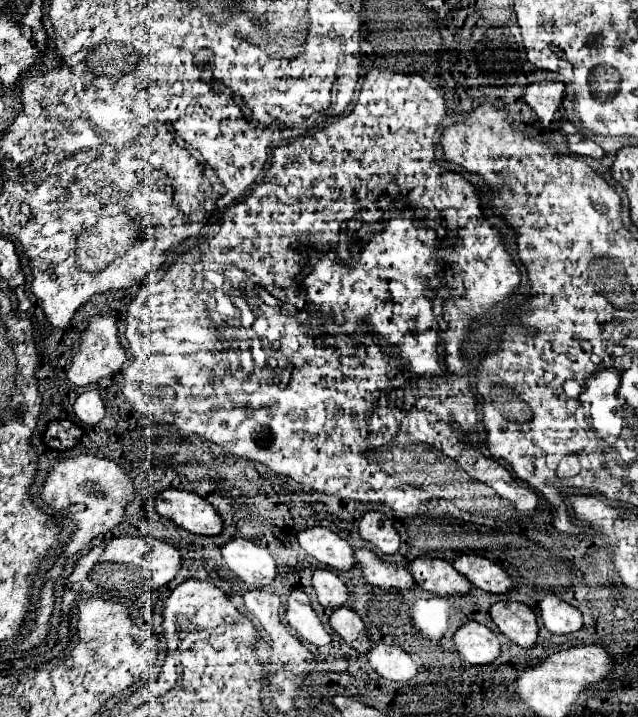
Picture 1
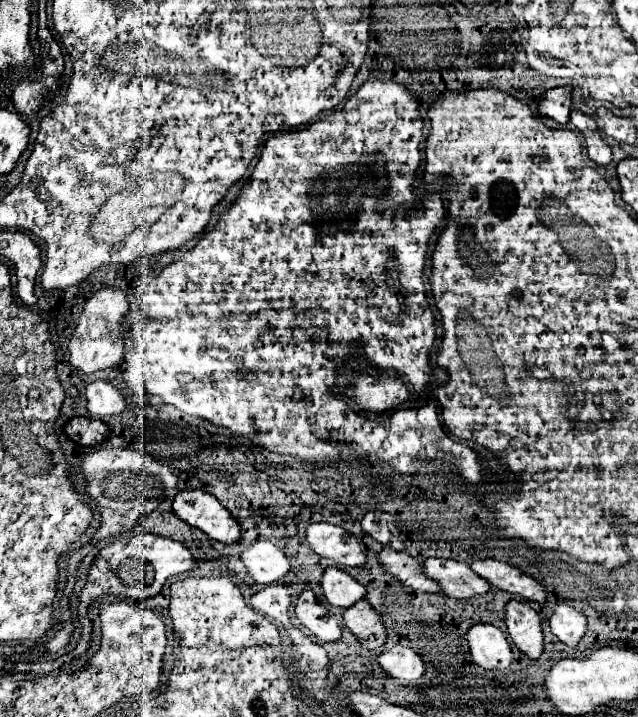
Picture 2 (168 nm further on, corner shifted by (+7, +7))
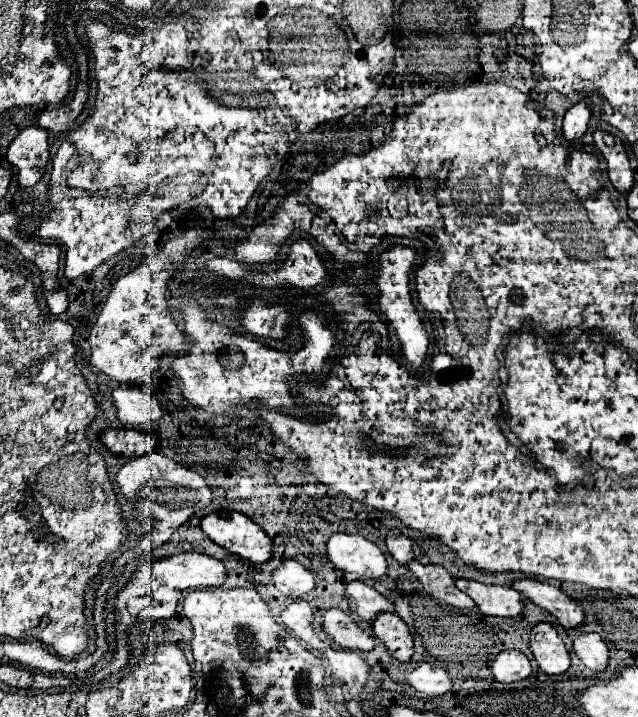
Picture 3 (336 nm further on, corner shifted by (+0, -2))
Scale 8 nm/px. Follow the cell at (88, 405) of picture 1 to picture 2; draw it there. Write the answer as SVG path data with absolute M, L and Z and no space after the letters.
M108 381L88 383L86 391L84 391L84 397L86 397L88 413L96 419L110 417L114 413L124 411L124 407L126 407L122 393Z

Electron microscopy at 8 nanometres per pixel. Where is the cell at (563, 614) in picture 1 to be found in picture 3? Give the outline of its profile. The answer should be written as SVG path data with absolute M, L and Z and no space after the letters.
M581 634L573 642L573 652L593 672L605 672L607 670L609 650L607 650L607 644L601 640L599 634Z

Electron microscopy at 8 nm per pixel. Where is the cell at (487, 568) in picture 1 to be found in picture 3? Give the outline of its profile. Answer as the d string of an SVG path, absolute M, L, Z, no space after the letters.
M527 578L515 582L513 588L521 592L525 598L529 598L531 602L535 602L537 606L541 606L543 610L551 612L563 628L577 628L585 620L583 608L573 598L569 598L563 590L551 584L539 582L535 578Z

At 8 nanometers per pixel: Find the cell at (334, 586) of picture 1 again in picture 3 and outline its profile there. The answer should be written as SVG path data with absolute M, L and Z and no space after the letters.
M359 580L347 584L347 598L351 610L365 620L375 620L381 612L395 612L393 602L389 602L375 588Z

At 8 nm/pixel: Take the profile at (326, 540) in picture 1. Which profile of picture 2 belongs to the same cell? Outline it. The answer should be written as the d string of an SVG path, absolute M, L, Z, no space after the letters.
M310 523L306 529L306 541L314 553L338 565L358 567L366 563L358 539L332 523Z

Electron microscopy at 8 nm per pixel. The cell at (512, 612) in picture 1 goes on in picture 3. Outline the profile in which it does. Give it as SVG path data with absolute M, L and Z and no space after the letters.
M543 622L537 624L531 632L531 642L529 642L533 656L537 660L537 666L549 674L549 676L557 676L557 674L565 674L571 666L571 658L569 658L569 650L565 648L563 640L559 638L557 630Z

